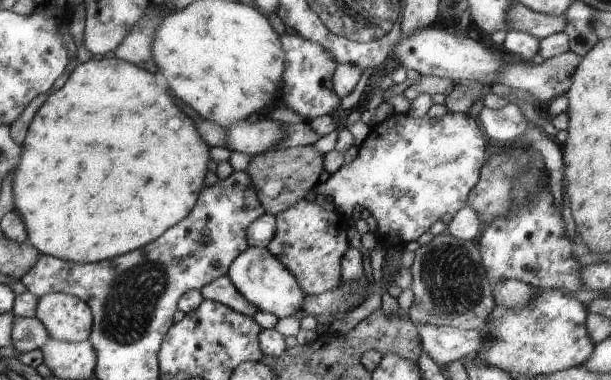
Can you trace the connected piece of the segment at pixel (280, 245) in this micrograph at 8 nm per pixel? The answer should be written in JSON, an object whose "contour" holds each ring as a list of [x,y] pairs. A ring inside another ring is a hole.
{"contour":[[[301,199],[296,205],[277,214],[276,219],[276,235],[267,248],[293,272],[301,284],[302,291],[314,295],[340,285],[342,255],[350,247],[342,213],[326,211],[325,207],[320,207],[316,202],[310,203],[308,199]]]}

